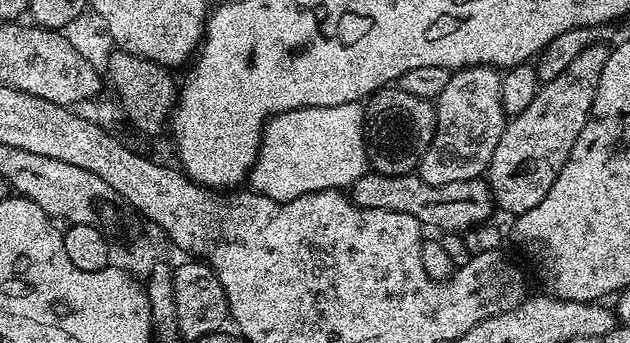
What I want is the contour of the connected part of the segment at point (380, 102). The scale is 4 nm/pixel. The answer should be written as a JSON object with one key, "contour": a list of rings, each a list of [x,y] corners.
{"contour":[[[399,87],[377,89],[367,98],[364,110],[364,144],[368,147],[368,163],[375,172],[397,177],[419,170],[422,155],[436,134],[436,107],[432,101],[420,99]]]}

